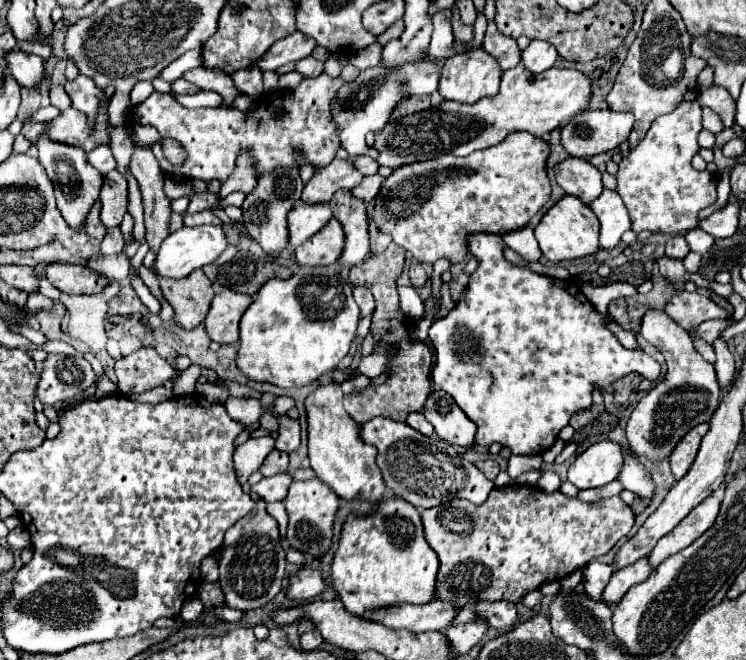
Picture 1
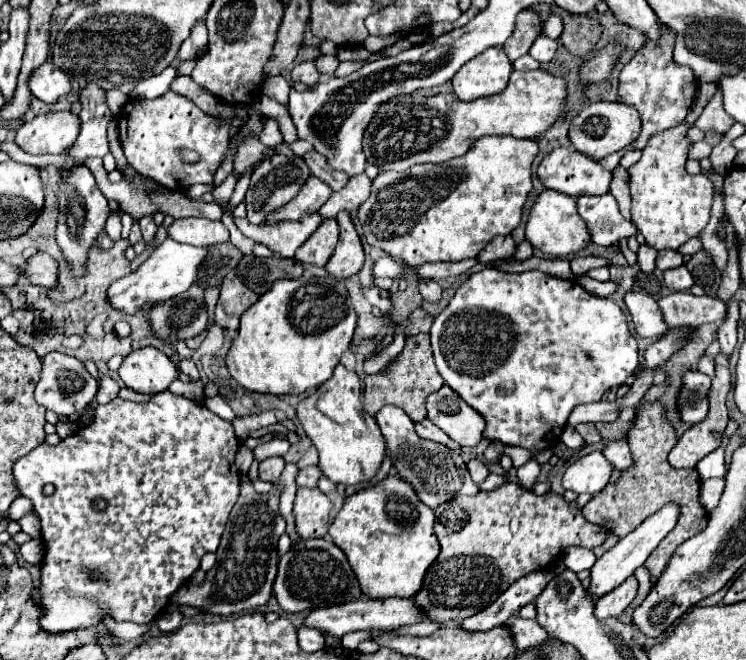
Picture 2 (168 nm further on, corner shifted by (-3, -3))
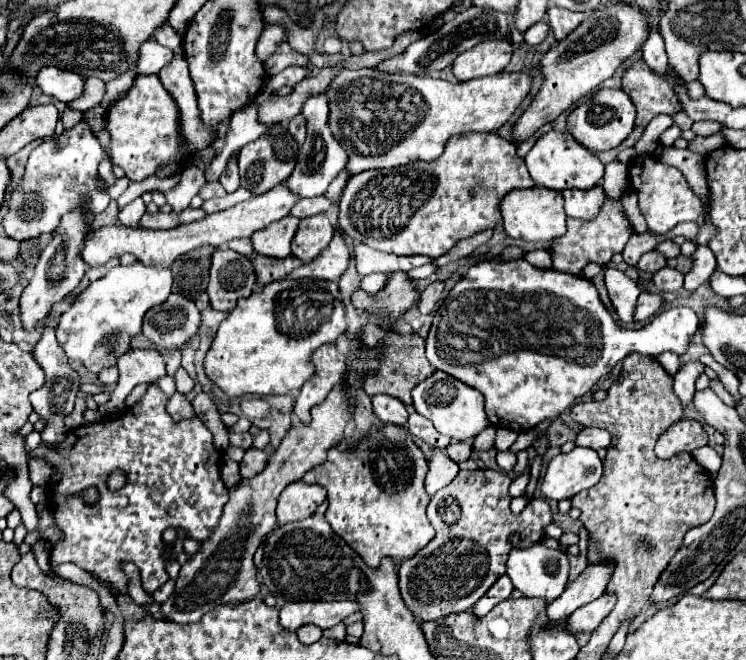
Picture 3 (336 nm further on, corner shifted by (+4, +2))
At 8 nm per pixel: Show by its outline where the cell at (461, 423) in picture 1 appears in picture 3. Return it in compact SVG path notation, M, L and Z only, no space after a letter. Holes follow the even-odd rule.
M433 371L431 377L421 381L413 389L413 407L419 415L431 419L441 435L447 435L453 441L469 441L471 437L477 437L483 429L491 427L483 409L483 395L475 387L465 385L443 371Z

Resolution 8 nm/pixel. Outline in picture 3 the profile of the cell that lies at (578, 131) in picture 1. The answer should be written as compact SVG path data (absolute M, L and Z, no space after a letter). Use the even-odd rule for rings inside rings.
M601 89L583 99L567 117L567 131L589 151L607 151L625 141L635 127L635 107L621 89Z

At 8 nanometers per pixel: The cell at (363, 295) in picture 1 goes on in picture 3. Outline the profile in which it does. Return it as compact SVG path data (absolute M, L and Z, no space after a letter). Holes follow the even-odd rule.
M372 273L366 275L361 280L361 288L368 293L376 293L385 285L387 275L384 273Z

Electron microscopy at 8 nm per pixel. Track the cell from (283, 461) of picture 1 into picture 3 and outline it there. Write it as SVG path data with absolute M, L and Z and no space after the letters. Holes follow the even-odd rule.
M247 449L243 461L239 463L239 475L241 477L253 477L261 471L261 467L265 467L265 459L267 453L265 451L257 451L257 449Z

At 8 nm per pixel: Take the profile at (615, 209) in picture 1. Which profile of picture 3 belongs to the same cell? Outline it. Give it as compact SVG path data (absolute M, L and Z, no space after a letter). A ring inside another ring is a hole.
M595 185L591 189L565 189L563 199L565 199L565 213L569 217L593 219L593 215L601 209L605 193L601 185Z

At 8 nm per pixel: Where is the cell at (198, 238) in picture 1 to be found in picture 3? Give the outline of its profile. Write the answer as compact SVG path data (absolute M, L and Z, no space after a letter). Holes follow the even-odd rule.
M141 263L113 267L103 279L93 281L85 291L81 291L73 305L59 317L55 335L65 357L69 361L81 361L91 373L99 373L105 365L115 367L117 353L125 355L129 351L131 339L141 333L143 315L171 295L171 285L171 269L141 267Z

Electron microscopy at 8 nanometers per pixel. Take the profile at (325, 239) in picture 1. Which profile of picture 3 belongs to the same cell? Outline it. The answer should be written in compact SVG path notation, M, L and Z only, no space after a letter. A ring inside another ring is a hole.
M325 213L305 217L305 219L301 219L299 229L297 229L295 237L293 237L291 253L297 259L301 259L303 263L309 263L329 245L333 235L335 235L335 229L329 223Z

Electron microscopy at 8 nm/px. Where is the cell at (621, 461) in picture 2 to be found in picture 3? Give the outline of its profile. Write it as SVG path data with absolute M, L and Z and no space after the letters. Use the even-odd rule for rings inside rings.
M581 427L575 437L575 445L589 447L589 449L607 449L611 443L611 435L597 427Z

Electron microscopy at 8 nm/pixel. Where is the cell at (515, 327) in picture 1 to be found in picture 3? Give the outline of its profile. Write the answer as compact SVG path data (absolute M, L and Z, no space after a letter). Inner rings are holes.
M525 259L507 263L479 261L469 267L467 275L457 281L447 299L435 313L429 337L427 359L435 369L441 369L471 387L479 387L485 397L485 411L495 427L527 431L545 419L555 419L569 409L579 397L611 371L611 367L629 351L639 351L657 357L665 351L683 355L697 333L697 315L687 307L673 307L657 313L641 329L619 327L603 307L595 285L581 277L553 269L539 269Z

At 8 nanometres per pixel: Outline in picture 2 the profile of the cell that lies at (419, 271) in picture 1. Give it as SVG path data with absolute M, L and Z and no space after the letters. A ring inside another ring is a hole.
M418 278L418 292L428 302L438 302L442 296L442 288L434 280L424 280L424 278Z

